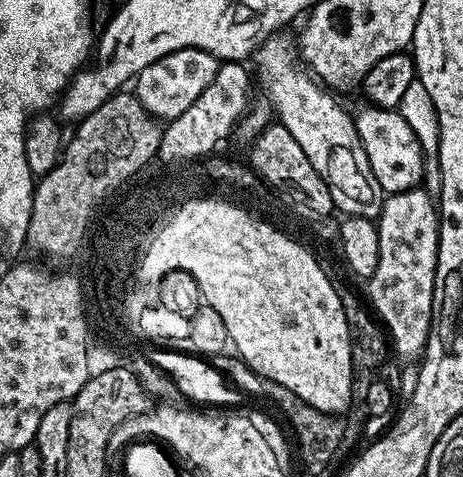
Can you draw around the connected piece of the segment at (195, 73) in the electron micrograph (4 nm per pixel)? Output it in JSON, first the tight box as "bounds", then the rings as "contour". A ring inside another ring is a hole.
{"bounds":[136,48,220,122],"contour":[[[195,48],[176,50],[156,62],[152,62],[136,77],[136,95],[144,110],[159,122],[169,122],[180,117],[192,102],[203,94],[214,78],[220,62],[212,54]]]}

